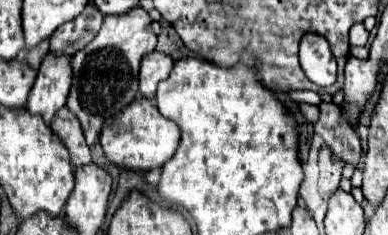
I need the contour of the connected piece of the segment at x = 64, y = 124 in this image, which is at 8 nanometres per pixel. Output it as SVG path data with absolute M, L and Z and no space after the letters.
M67 107L57 111L57 115L53 117L53 123L51 123L51 129L67 145L73 167L91 163L91 153L89 153L89 145L85 143L85 135L81 131L81 123Z

